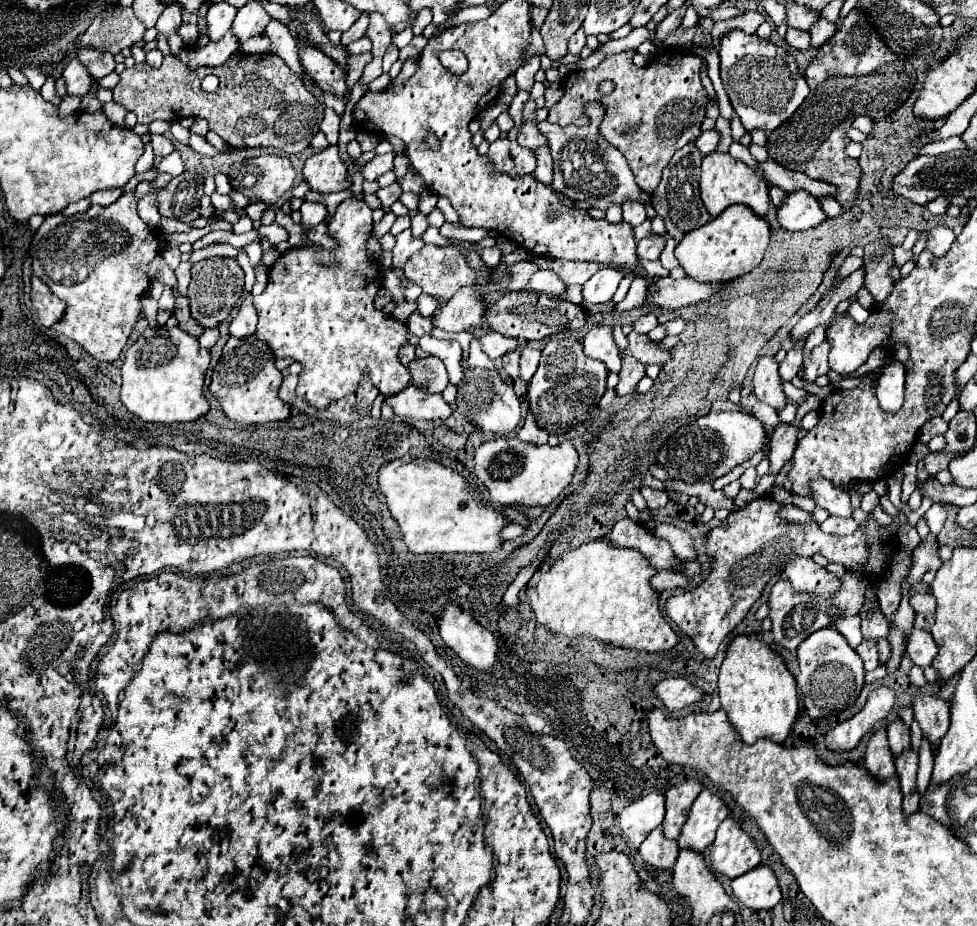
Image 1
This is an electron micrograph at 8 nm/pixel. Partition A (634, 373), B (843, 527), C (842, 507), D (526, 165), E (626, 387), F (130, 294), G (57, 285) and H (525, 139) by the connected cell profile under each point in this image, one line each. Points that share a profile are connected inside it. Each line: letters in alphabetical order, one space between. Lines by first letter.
A E
B
C
D
F G
H

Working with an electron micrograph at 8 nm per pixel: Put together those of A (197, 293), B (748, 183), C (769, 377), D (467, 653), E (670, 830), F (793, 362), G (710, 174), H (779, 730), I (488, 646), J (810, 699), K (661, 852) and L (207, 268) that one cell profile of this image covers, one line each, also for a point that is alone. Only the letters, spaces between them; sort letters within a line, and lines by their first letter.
A L
B G
C
D I
E
F
H
J
K

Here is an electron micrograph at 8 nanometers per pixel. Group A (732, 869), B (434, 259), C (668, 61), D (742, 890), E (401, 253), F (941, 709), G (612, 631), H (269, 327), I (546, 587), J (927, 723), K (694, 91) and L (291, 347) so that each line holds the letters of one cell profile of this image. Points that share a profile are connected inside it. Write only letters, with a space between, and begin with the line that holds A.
A
B
C K
D
E
F J
G I
H L

